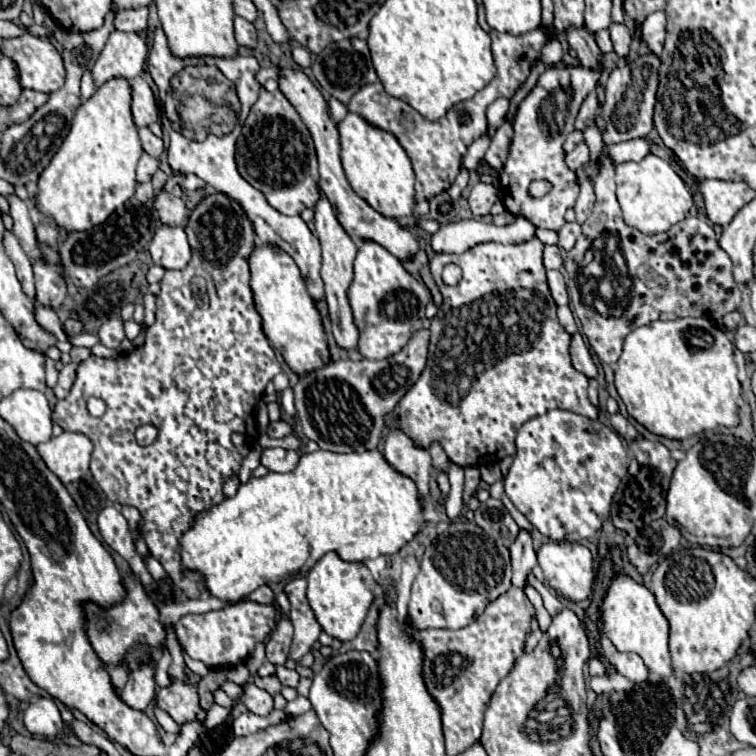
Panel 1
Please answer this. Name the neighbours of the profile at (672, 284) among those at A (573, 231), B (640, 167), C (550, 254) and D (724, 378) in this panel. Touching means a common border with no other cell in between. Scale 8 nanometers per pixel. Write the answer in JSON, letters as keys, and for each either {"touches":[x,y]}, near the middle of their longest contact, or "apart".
{"A":{"touches":[576,239]},"B":{"touches":[629,224]},"C":{"touches":[563,261]},"D":{"touches":[659,319]}}

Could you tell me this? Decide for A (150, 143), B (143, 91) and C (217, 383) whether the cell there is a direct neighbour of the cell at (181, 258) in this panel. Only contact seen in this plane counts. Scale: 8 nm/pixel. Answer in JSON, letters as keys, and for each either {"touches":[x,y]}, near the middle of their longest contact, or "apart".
{"A":"apart","B":"apart","C":{"touches":[186,237]}}

